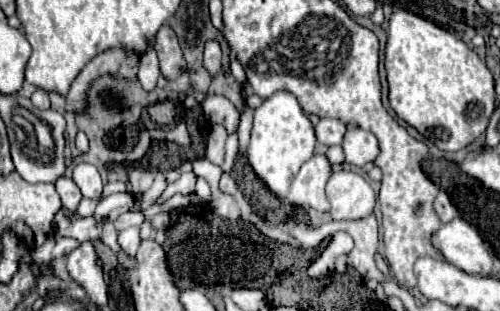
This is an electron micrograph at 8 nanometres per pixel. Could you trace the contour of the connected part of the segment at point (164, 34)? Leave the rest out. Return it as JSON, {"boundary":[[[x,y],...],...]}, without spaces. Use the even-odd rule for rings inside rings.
{"boundary":[[[163,25],[157,35],[155,35],[155,51],[159,57],[159,65],[161,65],[161,73],[165,79],[177,79],[185,69],[185,57],[183,51],[179,47],[177,35],[169,25]]]}

